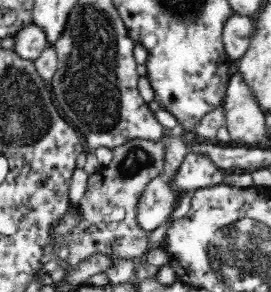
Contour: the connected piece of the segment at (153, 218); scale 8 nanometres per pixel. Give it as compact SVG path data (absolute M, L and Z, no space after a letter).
M156 176L147 183L139 199L138 224L146 231L154 231L161 224L166 224L175 210L177 200L165 176Z

